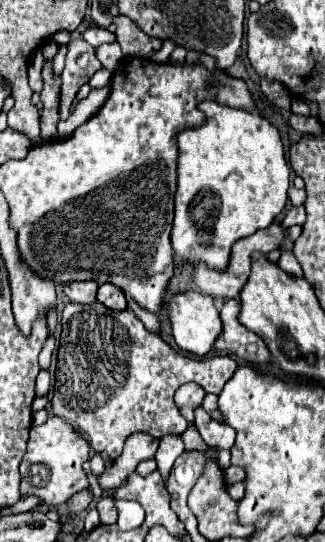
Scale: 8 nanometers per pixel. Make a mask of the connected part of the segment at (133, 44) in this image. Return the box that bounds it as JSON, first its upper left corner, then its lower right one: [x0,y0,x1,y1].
[112,16,162,56]

